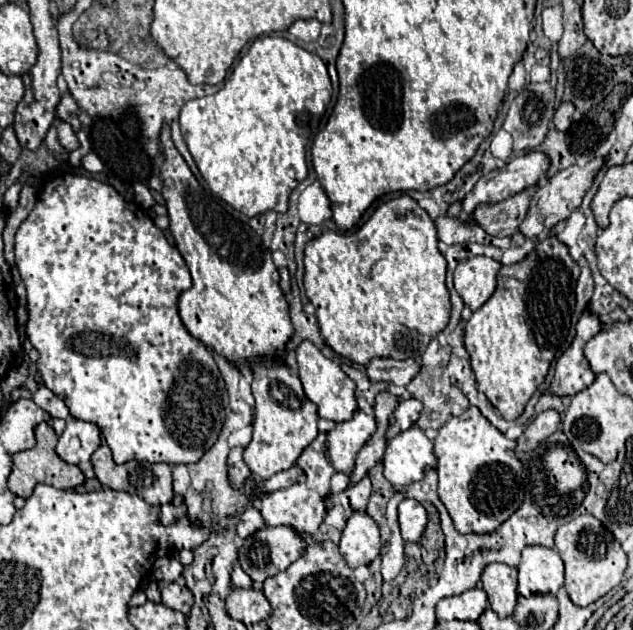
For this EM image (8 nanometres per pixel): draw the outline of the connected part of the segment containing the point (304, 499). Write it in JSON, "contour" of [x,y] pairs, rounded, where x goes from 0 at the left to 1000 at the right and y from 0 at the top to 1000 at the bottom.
{"contour":[[[504,689],[482,714],[479,721],[472,724],[469,730],[469,740],[476,740],[485,752],[485,765],[479,768],[463,768],[450,778],[438,778],[438,781],[428,781],[422,784],[412,797],[409,797],[409,813],[419,825],[422,835],[457,835],[463,838],[469,848],[482,851],[482,854],[491,854],[501,848],[517,810],[513,810],[513,800],[510,800],[510,790],[523,781],[520,775],[520,762],[523,756],[529,752],[526,740],[520,737],[517,730],[517,717],[513,717],[513,689]]]}

